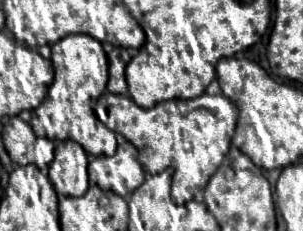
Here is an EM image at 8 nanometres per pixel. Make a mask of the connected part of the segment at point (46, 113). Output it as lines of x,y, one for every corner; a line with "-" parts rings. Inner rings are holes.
71,34
61,42
55,42
51,52
55,80
49,86
46,98
32,113
30,125
35,135
52,141
75,140
87,154
113,156
117,150
115,132
109,130
91,108
91,104
95,106
97,99
105,92
109,79
108,58
101,42
89,38
87,34

